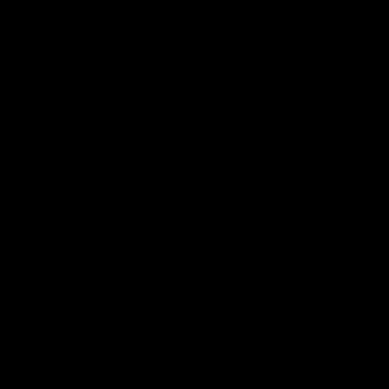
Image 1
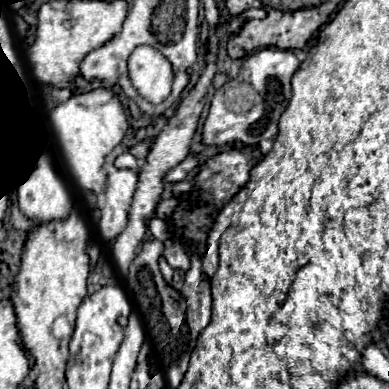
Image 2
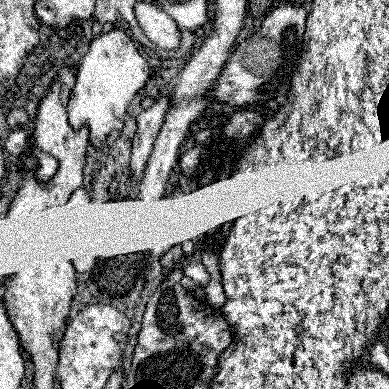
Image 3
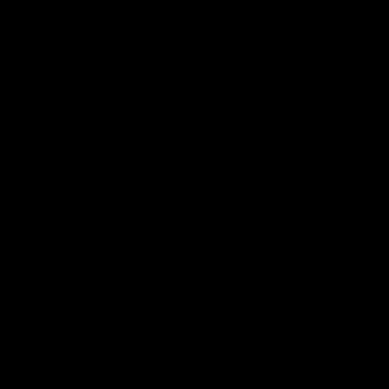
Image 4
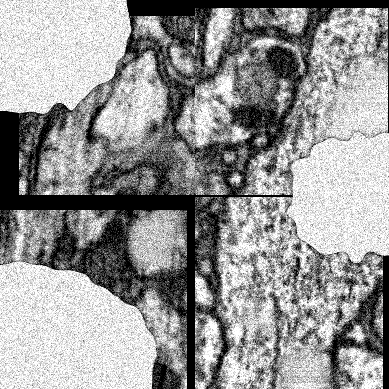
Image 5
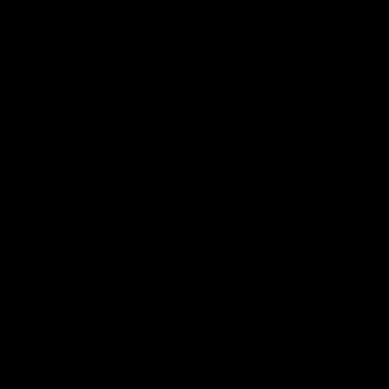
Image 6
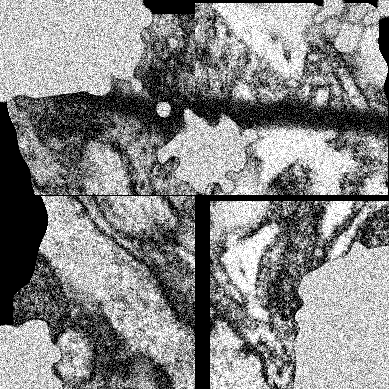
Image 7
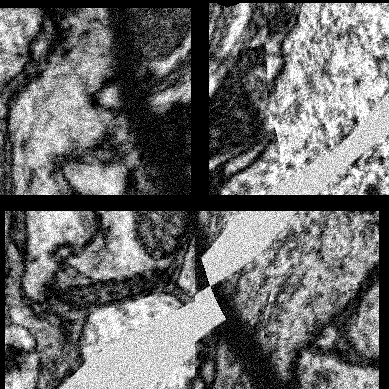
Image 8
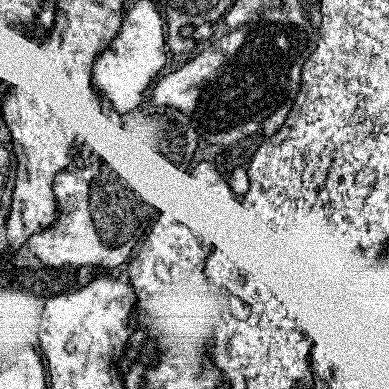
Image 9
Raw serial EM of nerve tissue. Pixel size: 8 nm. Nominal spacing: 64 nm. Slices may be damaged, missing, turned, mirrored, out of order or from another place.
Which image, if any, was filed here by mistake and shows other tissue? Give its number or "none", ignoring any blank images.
7

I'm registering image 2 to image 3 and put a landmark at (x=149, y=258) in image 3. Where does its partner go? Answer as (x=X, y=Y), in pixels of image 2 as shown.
(x=122, y=244)

